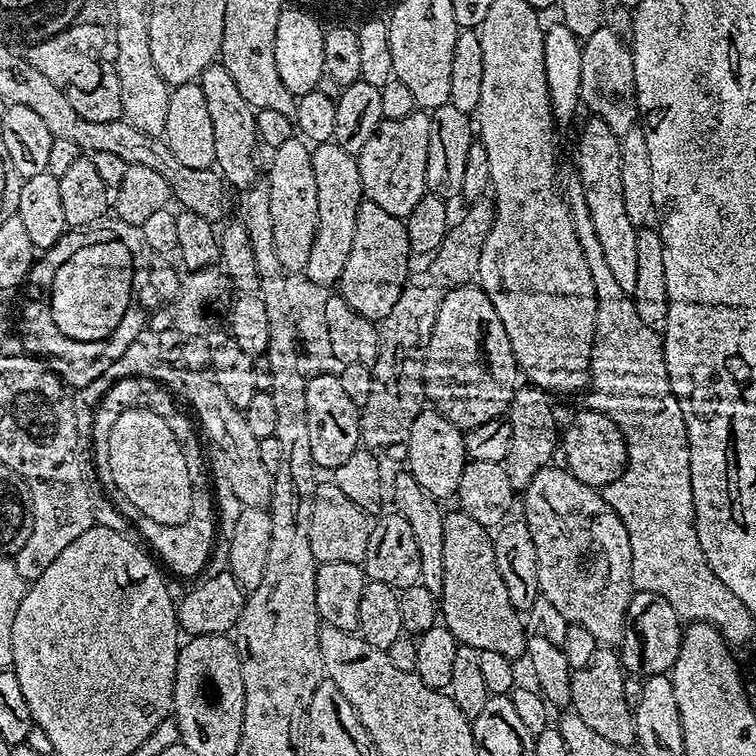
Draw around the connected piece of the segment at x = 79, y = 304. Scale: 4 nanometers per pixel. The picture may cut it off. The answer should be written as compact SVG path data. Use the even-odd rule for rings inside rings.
M114 239L100 242L94 246L82 246L78 254L70 254L67 262L58 266L58 274L54 274L52 283L52 317L54 326L63 335L82 342L106 339L109 334L122 322L123 315L129 305L133 303L134 291L132 289L132 258L130 250L122 241Z

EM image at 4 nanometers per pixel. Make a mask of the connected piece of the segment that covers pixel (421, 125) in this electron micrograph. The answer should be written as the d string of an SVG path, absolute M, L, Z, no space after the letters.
M424 110L414 111L406 118L384 120L378 130L374 130L370 142L362 146L358 163L365 197L390 214L407 218L424 196L431 121L431 115Z

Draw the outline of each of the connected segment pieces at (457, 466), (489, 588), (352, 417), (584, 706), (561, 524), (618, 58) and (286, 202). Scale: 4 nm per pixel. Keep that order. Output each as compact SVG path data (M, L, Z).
M425 410L414 418L414 426L410 426L410 434L406 441L408 446L407 471L422 490L429 492L435 500L447 501L455 497L458 482L462 478L462 470L466 463L464 454L464 432L451 424L441 412Z
M459 510L449 511L444 518L444 537L442 547L446 557L446 578L442 590L438 594L438 603L442 613L442 623L454 634L454 638L466 646L474 646L482 650L494 650L497 654L506 654L516 662L525 655L524 621L521 613L510 606L510 594L506 594L506 586L502 586L502 574L498 574L498 562L494 562L494 546L489 529L483 528L470 514Z
M320 372L317 376L314 374L308 376L308 385L306 386L306 423L310 429L310 454L312 461L317 469L335 470L354 454L356 448L361 447L360 443L360 408L346 394L346 389L342 387L339 375L328 372Z
M597 646L594 650L592 663L585 668L573 671L570 682L570 694L572 695L571 711L577 712L591 726L597 734L602 734L610 742L618 742L618 746L633 747L636 744L636 718L634 710L626 704L626 693L623 682L626 670L620 665L618 657L612 653L608 646Z
M551 464L540 470L538 474L531 479L527 487L523 489L522 496L524 496L522 502L524 506L522 518L527 522L528 527L530 527L530 534L532 539L534 539L534 546L538 551L538 578L541 595L544 596L548 602L553 603L553 605L557 607L558 612L568 620L569 624L584 626L586 630L590 631L590 634L594 635L597 643L608 646L615 644L614 642L618 641L621 636L623 638L625 635L629 602L632 600L634 591L632 586L633 554L630 551L630 538L621 518L604 500L604 495L601 491L586 486L584 482L579 482L578 478L575 478L575 476L570 474L568 470L562 466Z
M602 26L583 41L580 99L583 107L588 107L588 112L593 117L604 120L616 133L622 134L637 123L638 105L632 50L625 37L614 34L614 30Z
M293 138L282 142L282 146L271 149L270 156L272 161L268 164L268 177L266 183L268 185L268 193L270 194L270 214L274 221L274 251L278 254L278 258L282 261L282 266L289 273L303 273L306 262L310 259L310 250L314 247L314 234L318 230L318 182L314 182L314 162L312 161L312 148L309 147L303 139Z

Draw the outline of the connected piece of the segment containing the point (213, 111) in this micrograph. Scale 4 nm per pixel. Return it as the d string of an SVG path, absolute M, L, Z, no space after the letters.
M219 62L209 64L200 73L198 83L202 86L202 94L206 94L210 122L214 122L215 167L233 189L247 190L258 180L256 176L257 109L251 108L246 98L242 98L238 86L234 86L234 78L230 78L230 70L226 70Z

